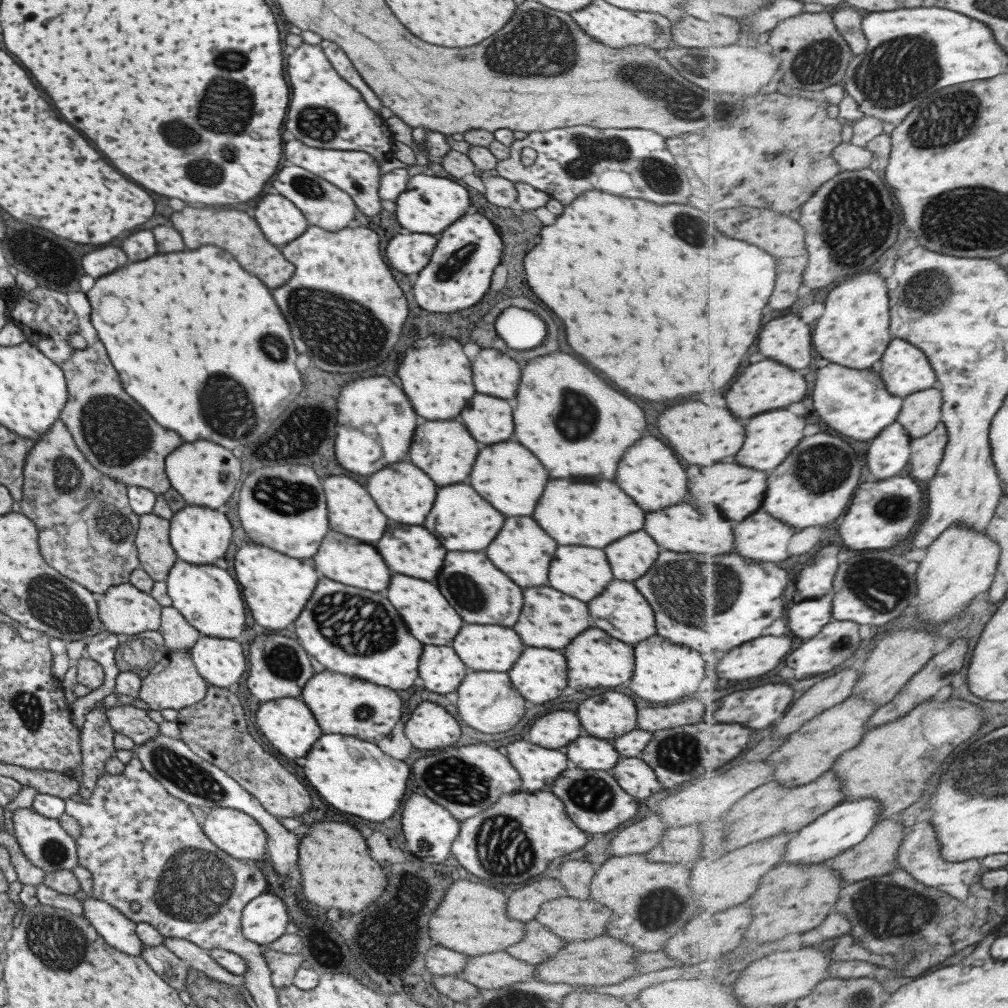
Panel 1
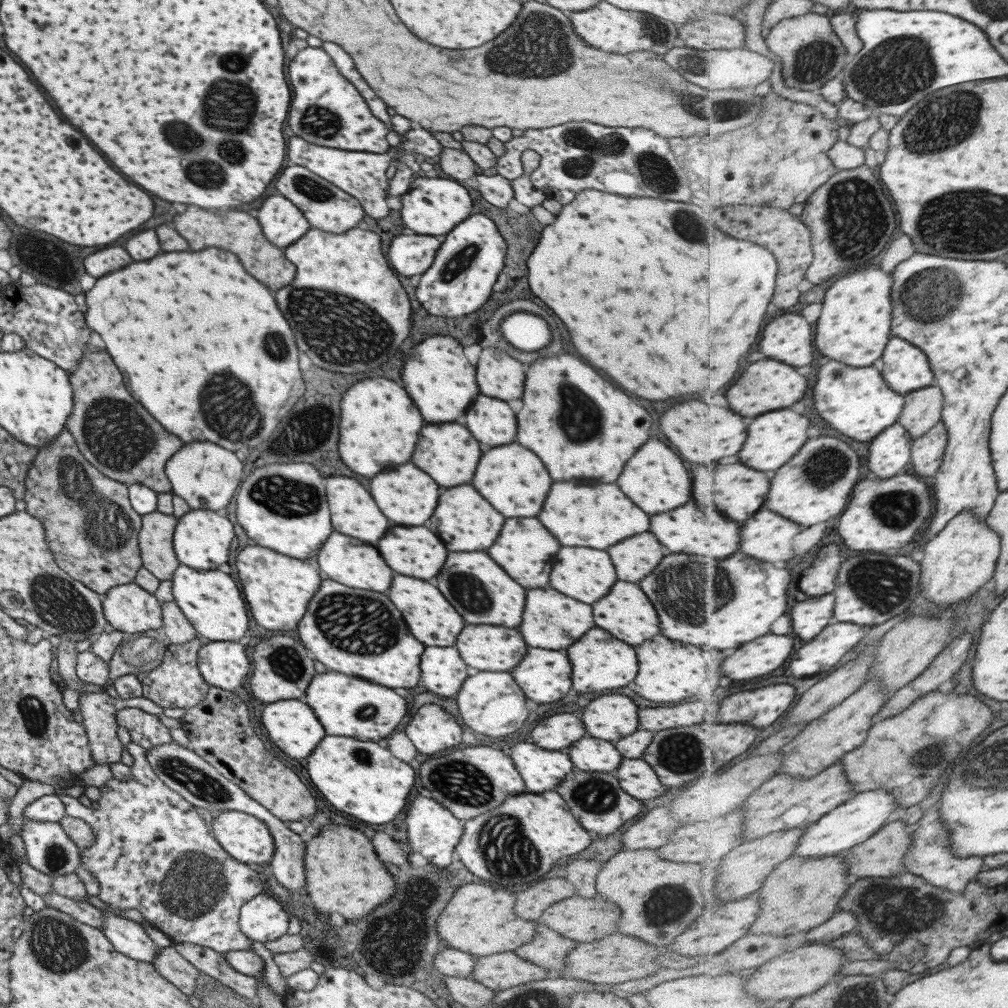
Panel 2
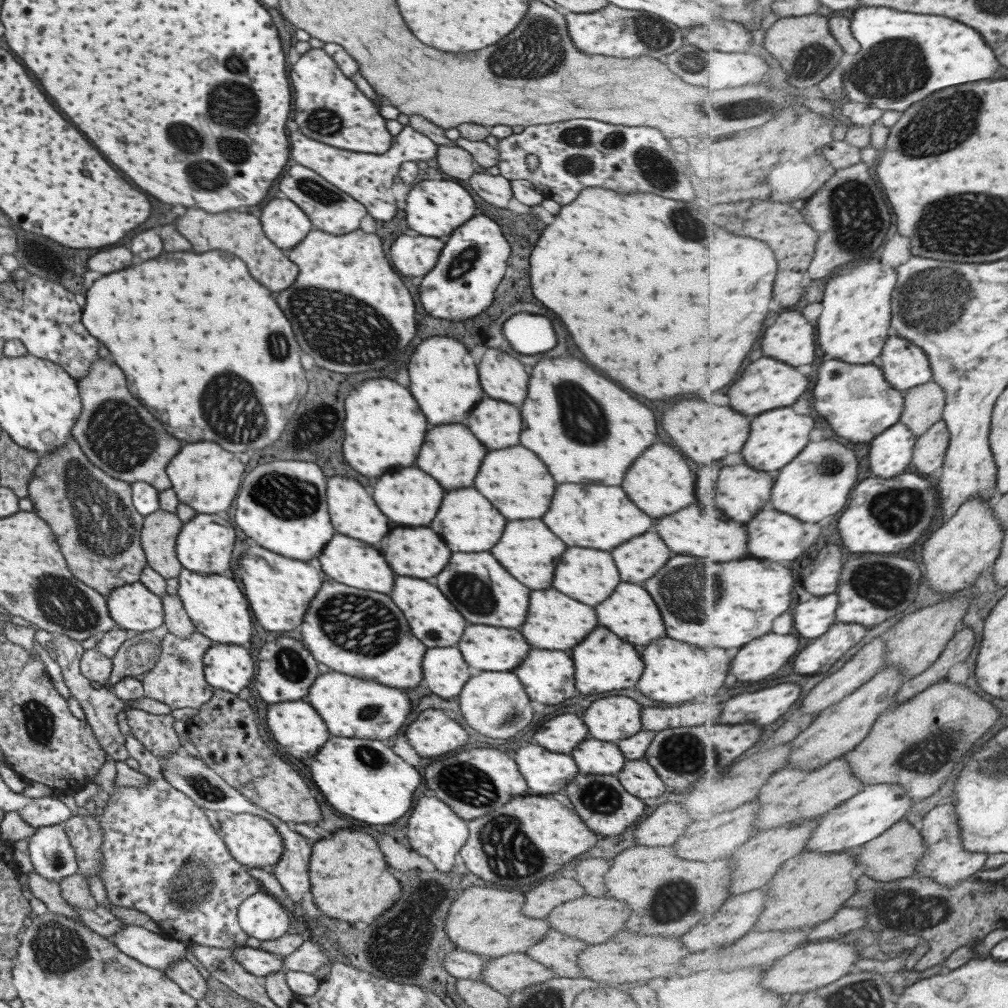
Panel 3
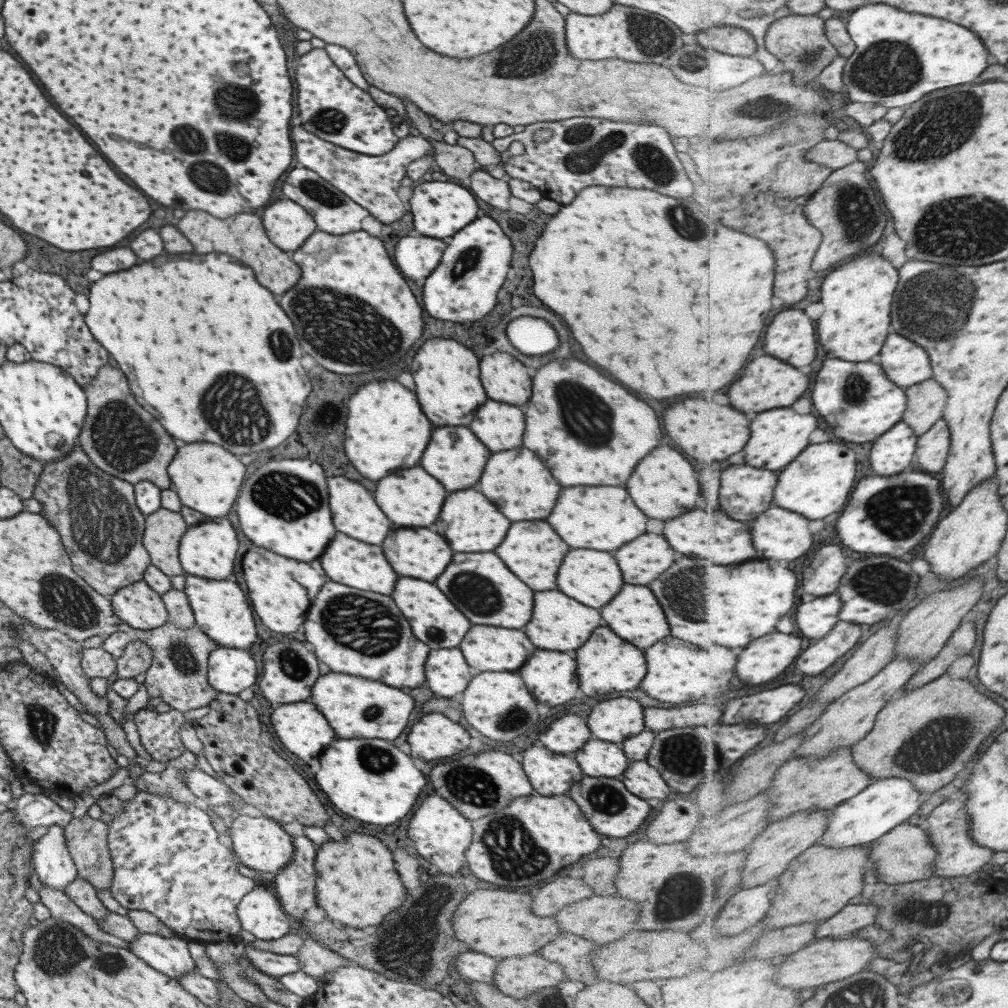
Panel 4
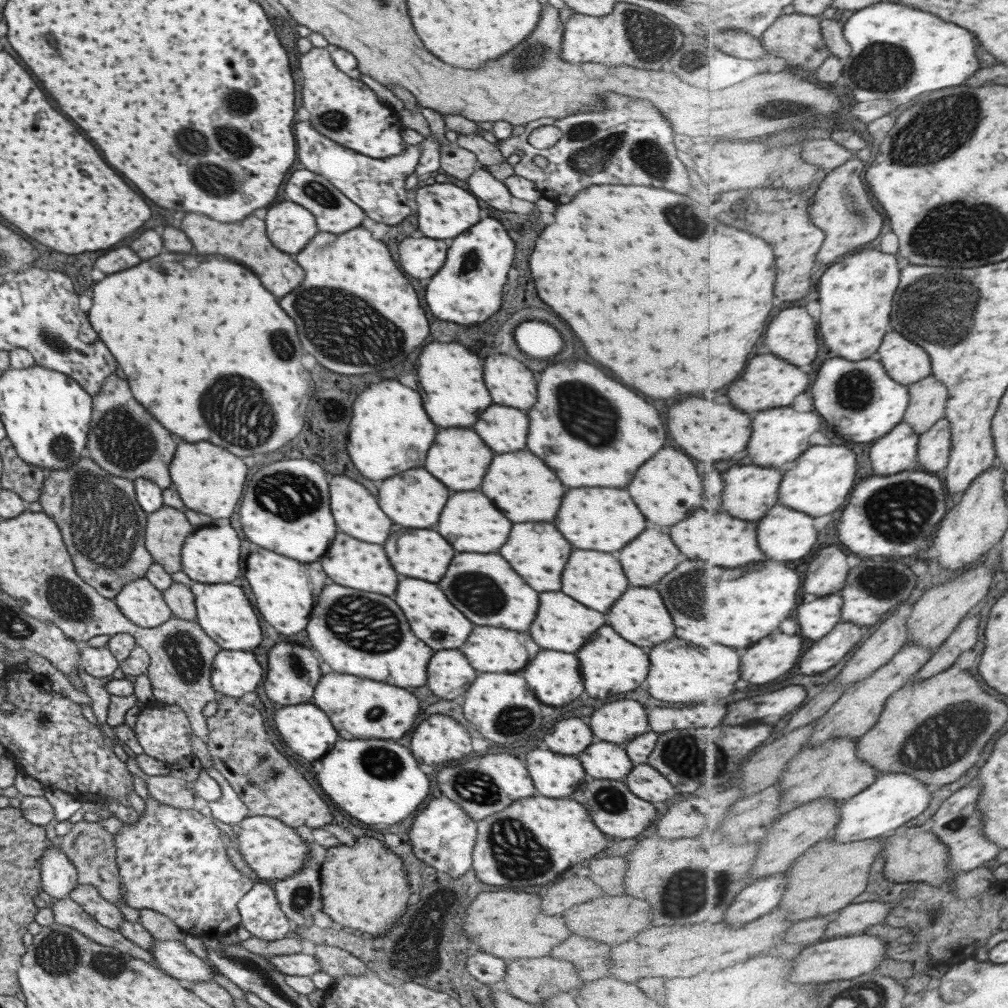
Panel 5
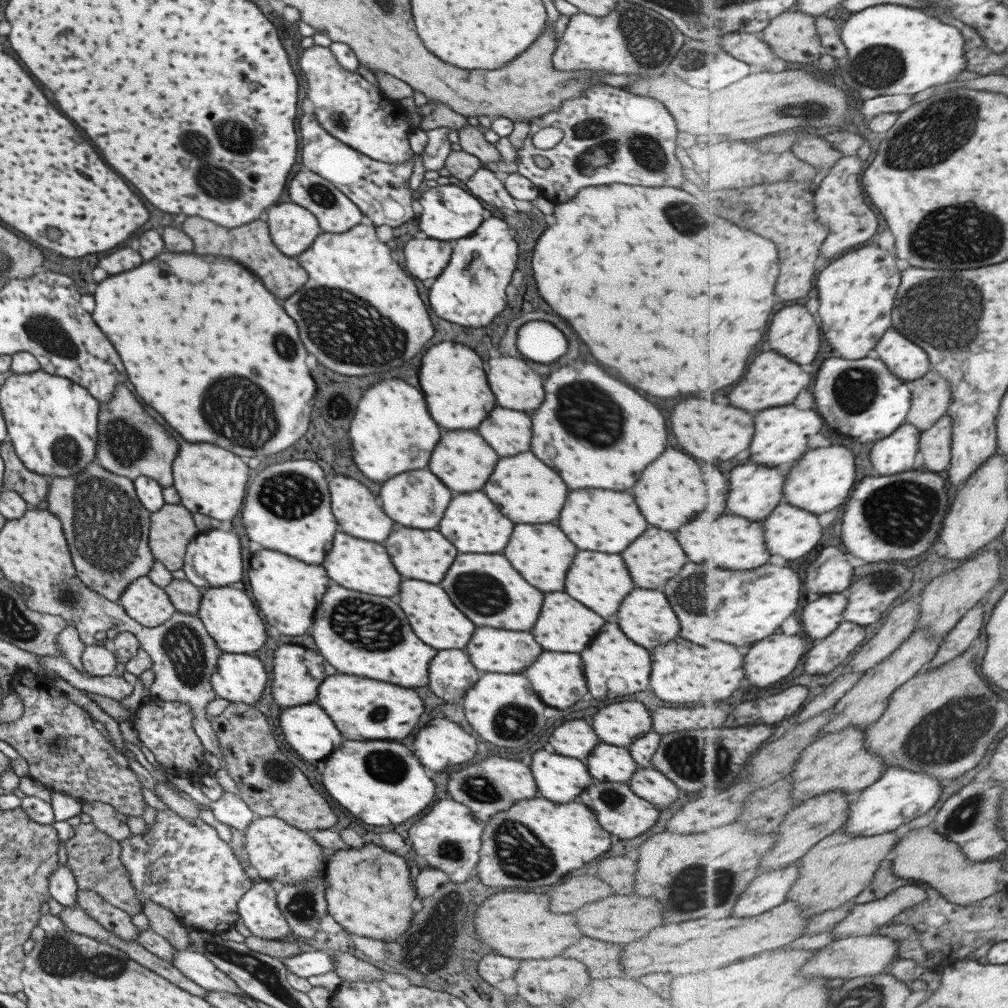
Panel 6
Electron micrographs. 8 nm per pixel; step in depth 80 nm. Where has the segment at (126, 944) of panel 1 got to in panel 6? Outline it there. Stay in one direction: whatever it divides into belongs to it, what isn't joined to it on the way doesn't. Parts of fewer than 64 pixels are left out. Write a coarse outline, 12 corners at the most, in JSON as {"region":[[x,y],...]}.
{"region":[[174,949],[171,963],[205,990],[244,992],[202,954]]}

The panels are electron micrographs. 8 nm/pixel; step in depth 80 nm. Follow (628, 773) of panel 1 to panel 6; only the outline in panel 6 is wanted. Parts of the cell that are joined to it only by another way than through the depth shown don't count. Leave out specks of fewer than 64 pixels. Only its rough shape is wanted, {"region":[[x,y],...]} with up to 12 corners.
{"region":[[651,766],[638,767],[627,784],[653,807],[679,798],[677,786]]}

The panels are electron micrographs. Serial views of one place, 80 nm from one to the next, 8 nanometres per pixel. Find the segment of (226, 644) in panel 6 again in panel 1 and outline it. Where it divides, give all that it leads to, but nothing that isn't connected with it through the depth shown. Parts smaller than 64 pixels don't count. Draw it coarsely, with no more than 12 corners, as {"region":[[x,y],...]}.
{"region":[[177,559],[172,607],[201,636],[235,639],[245,622],[221,567]]}

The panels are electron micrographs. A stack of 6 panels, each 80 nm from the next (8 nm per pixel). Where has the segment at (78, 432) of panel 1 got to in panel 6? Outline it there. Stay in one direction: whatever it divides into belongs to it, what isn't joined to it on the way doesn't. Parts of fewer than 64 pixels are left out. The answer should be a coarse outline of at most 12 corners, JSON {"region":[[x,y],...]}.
{"region":[[125,386],[99,402],[95,462],[172,486],[176,438]]}

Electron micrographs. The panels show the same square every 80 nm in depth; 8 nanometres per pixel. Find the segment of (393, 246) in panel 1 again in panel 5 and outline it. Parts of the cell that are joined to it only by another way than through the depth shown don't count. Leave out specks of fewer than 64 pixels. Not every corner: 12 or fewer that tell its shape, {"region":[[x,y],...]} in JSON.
{"region":[[405,238],[399,266],[431,278],[443,264],[445,240]]}

